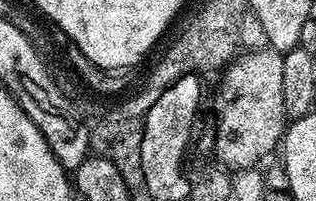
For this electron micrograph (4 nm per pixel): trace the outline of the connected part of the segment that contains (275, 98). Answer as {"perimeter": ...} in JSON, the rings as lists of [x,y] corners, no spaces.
{"perimeter":[[[256,48],[236,55],[225,68],[222,69],[219,89],[215,92],[215,128],[213,128],[214,147],[213,156],[224,169],[238,170],[258,165],[271,151],[280,147],[283,133],[289,123],[285,114],[285,102],[281,98],[281,66],[283,53],[274,48]]]}

